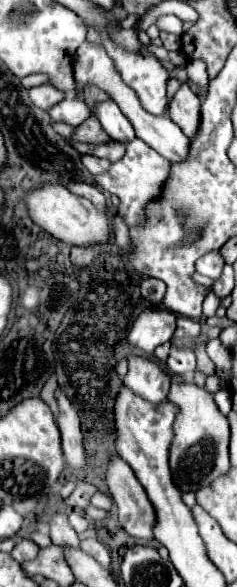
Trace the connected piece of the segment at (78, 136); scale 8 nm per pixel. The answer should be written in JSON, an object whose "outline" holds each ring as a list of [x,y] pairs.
{"outline":[[[92,115],[82,125],[74,127],[74,133],[70,137],[64,137],[64,141],[66,143],[94,143],[96,145],[96,143],[110,141],[110,137],[104,133],[98,119]]]}

